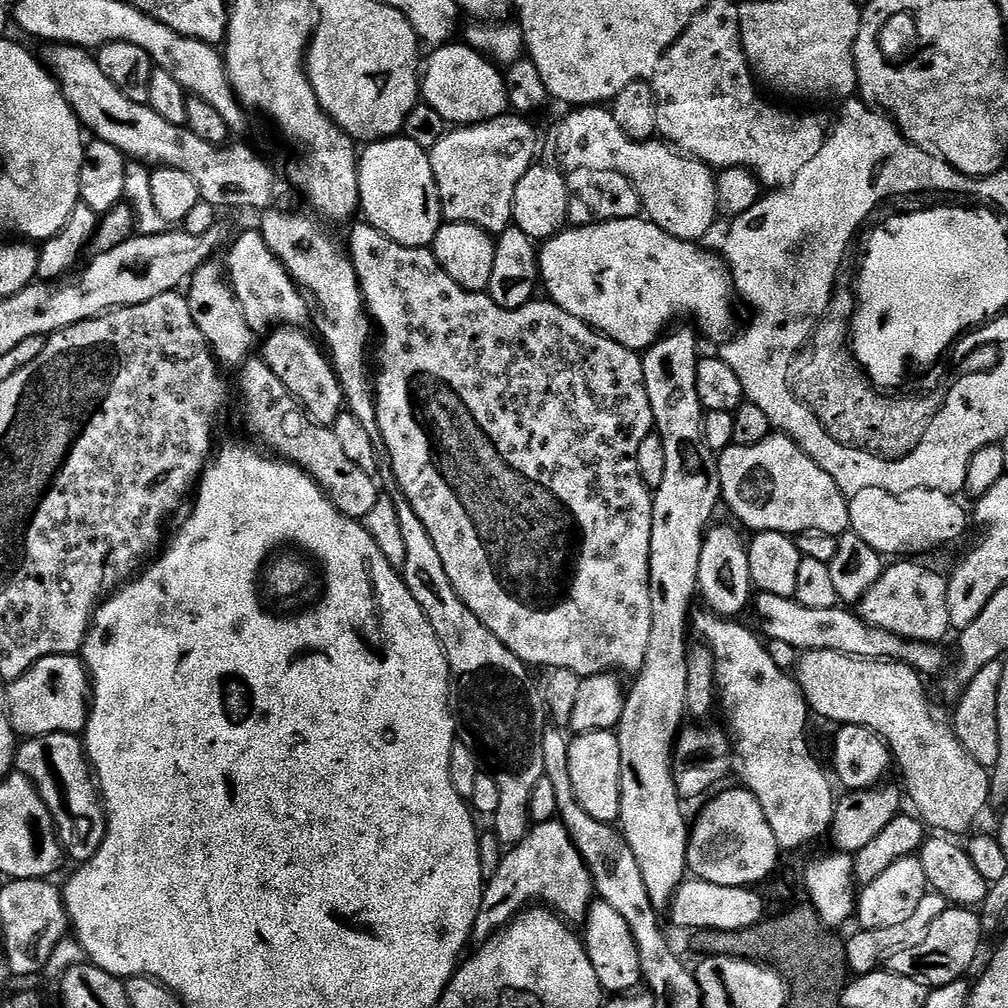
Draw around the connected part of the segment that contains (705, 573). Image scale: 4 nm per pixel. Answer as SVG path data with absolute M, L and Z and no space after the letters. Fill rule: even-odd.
M709 527L702 542L702 556L698 558L698 592L709 604L715 615L725 618L739 617L744 607L749 607L754 596L750 578L748 549L745 537L740 537L732 528ZM749 599L749 600L748 600Z

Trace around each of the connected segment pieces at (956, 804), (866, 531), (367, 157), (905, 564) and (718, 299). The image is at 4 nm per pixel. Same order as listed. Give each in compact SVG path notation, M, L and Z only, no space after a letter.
M822 650L821 652L806 652L799 657L798 660L798 683L802 691L804 691L804 698L808 701L808 707L813 713L816 712L820 716L825 716L828 720L833 720L833 725L839 726L841 724L853 724L854 726L862 726L869 728L878 733L879 736L888 744L892 750L895 763L900 764L900 772L904 775L904 784L902 783L903 791L912 799L912 804L915 815L923 820L929 829L935 830L940 834L956 834L952 832L964 832L980 815L984 812L984 807L990 804L990 797L992 794L992 782L990 779L989 769L984 768L978 762L974 762L974 758L970 758L970 754L962 746L962 742L958 742L955 732L947 723L944 724L938 717L932 713L932 708L928 705L928 696L924 693L925 681L922 679L920 673L915 672L910 666L905 664L898 664L889 662L887 660L860 660L856 656L847 656L846 654L838 654L830 650Z
M870 487L860 490L858 494L849 499L848 514L851 520L849 527L856 536L862 538L868 546L880 555L915 556L914 554L928 552L948 544L965 532L968 522L966 512L961 504L955 500L957 499L951 493L930 490L929 488L919 488L909 493L908 497L900 497L897 493L880 490L878 487Z
M404 134L391 140L377 140L369 143L368 148L359 153L360 161L360 212L363 219L407 248L426 248L436 241L436 235L444 220L444 208L440 205L440 191L434 176L434 166L429 149L418 146Z
M904 558L899 562L901 564L889 563L878 583L860 601L860 619L907 640L925 640L931 644L943 641L943 636L950 632L947 579L924 564L911 564L911 559Z
M647 218L634 220L601 220L590 224L565 227L563 232L543 241L539 249L540 279L547 299L562 310L574 314L597 332L632 352L643 353L660 339L669 327L672 316L685 312L696 319L695 327L708 336L727 337L736 324L732 313L734 285L731 271L719 255L716 256L699 243L674 238L666 230Z

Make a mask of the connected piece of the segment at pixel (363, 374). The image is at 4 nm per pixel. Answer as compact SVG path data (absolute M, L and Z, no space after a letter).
M268 210L261 216L264 217L258 225L260 237L279 258L282 266L286 266L292 279L311 297L315 307L317 304L321 308L320 317L316 320L320 327L319 339L342 386L347 411L362 422L366 434L370 434L370 442L374 442L374 450L378 454L383 453L384 439L376 417L374 380L370 372L368 376L368 368L364 365L364 359L368 356L368 339L374 336L374 325L364 306L364 295L360 292L351 256L320 229L318 221L308 216L295 216L292 210Z

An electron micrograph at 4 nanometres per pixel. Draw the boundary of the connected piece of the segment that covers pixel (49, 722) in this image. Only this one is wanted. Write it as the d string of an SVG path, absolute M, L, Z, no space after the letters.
M79 655L42 658L37 664L30 666L26 674L8 684L8 702L12 725L21 737L45 736L55 732L83 733L88 724L90 707L90 673Z

